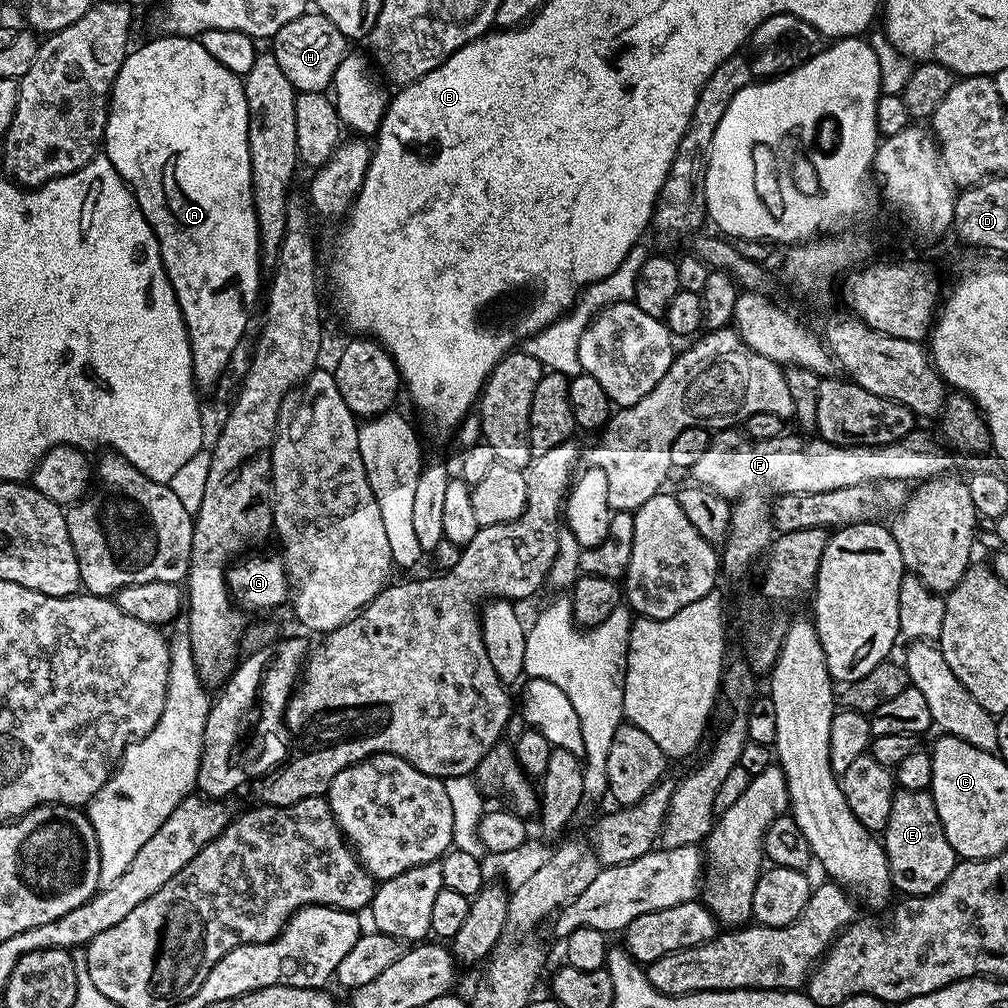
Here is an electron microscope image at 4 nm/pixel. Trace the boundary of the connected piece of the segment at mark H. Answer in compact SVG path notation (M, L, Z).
M309 10L303 12L294 22L286 22L282 30L270 37L270 50L282 66L282 74L290 78L292 87L297 92L323 92L331 89L332 79L338 70L338 62L348 55L350 41L347 36L330 22L321 12Z

